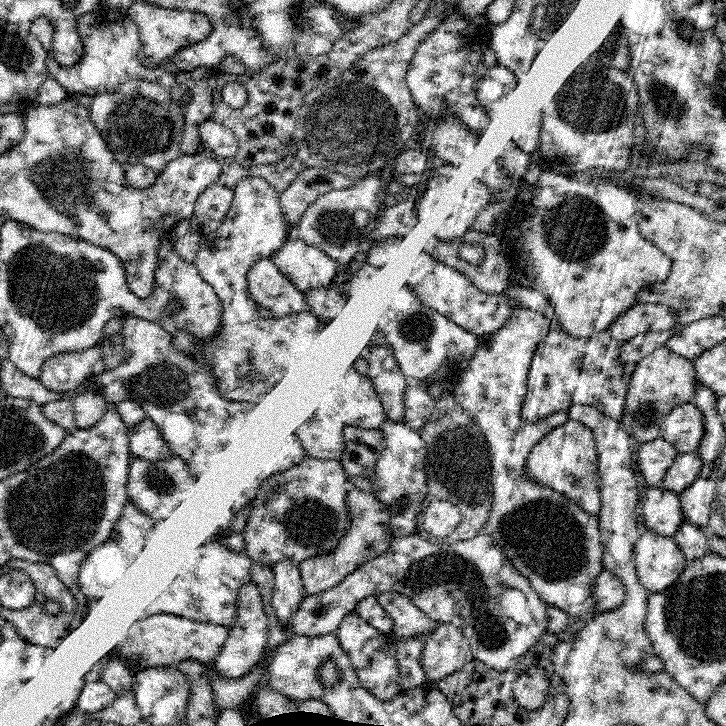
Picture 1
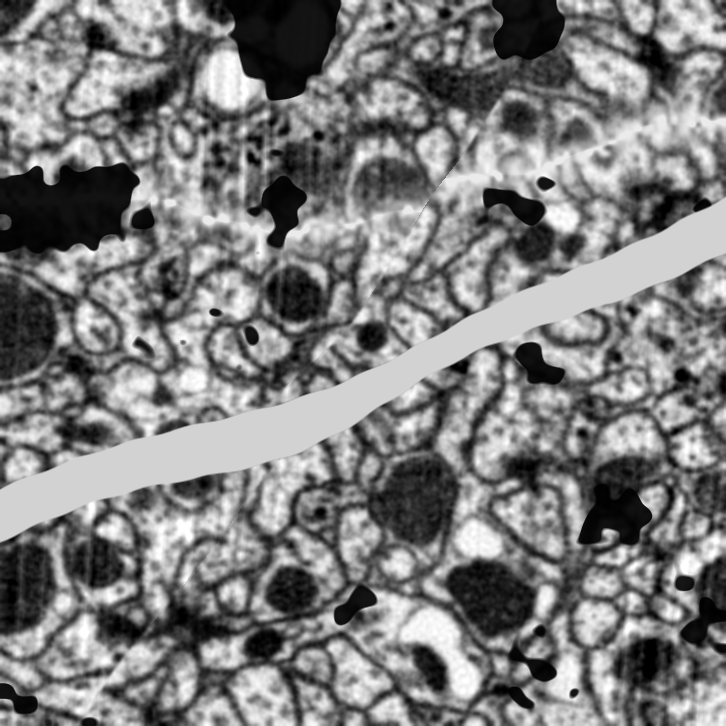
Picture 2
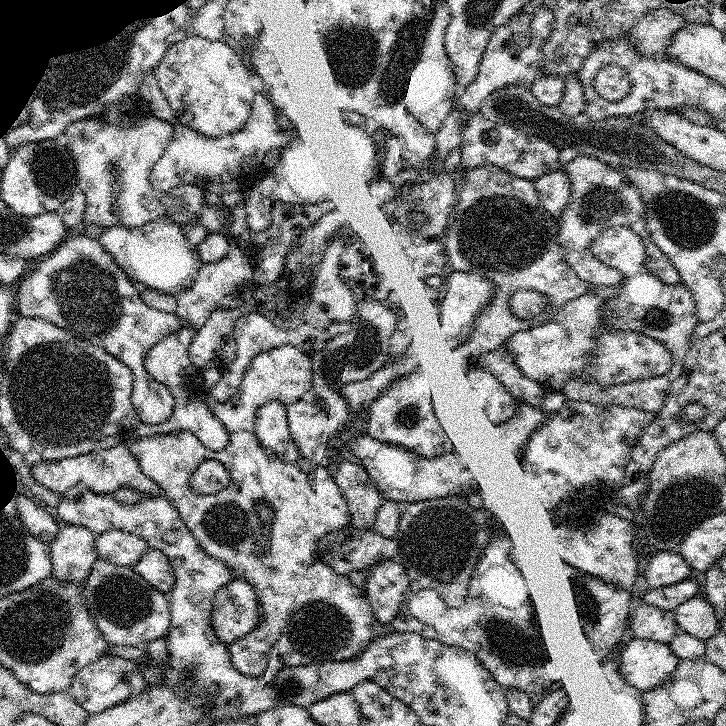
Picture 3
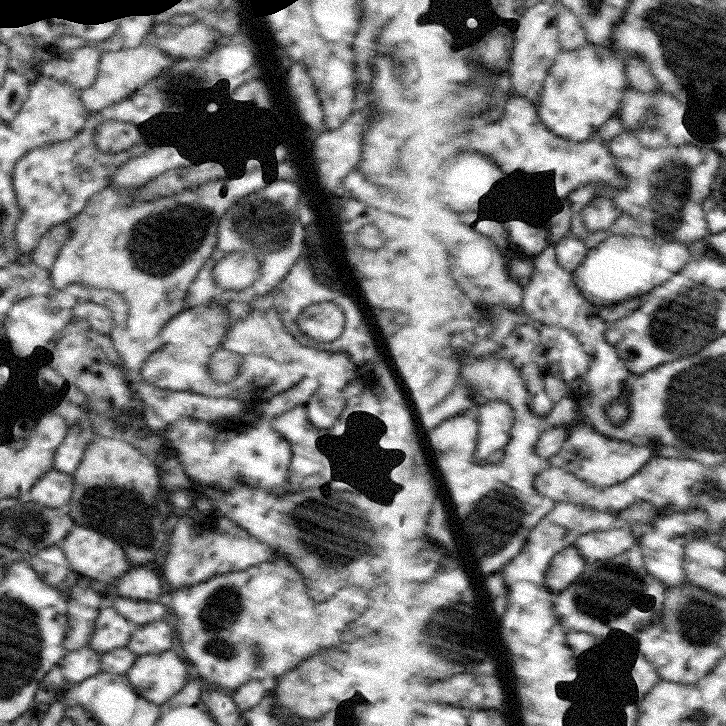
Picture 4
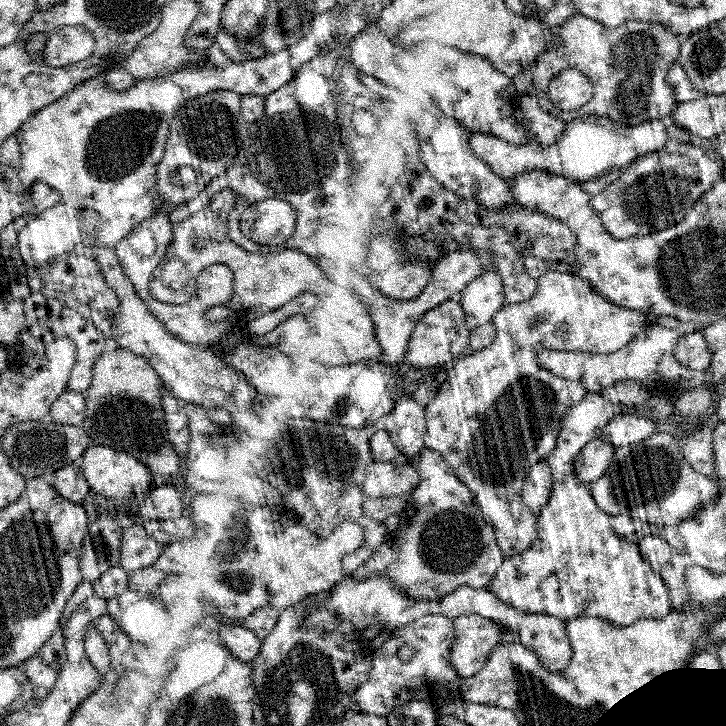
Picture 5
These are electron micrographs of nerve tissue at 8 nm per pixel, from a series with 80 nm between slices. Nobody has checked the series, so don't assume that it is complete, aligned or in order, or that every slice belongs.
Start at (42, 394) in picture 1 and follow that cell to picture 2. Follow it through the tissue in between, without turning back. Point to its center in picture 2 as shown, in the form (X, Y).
(165, 533)

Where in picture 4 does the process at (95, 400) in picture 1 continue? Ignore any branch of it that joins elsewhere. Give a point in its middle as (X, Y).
(661, 549)

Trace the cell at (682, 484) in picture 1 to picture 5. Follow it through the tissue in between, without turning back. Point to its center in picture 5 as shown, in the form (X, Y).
(165, 533)

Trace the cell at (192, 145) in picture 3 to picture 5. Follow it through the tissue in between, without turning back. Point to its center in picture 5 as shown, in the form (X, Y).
(481, 25)

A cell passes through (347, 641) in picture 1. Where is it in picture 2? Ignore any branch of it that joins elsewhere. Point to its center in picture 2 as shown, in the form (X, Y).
(321, 721)

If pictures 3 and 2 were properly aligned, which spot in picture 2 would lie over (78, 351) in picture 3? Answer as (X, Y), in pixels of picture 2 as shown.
(18, 282)

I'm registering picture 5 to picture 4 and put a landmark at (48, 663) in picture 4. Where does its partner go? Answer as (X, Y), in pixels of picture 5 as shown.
(73, 582)

